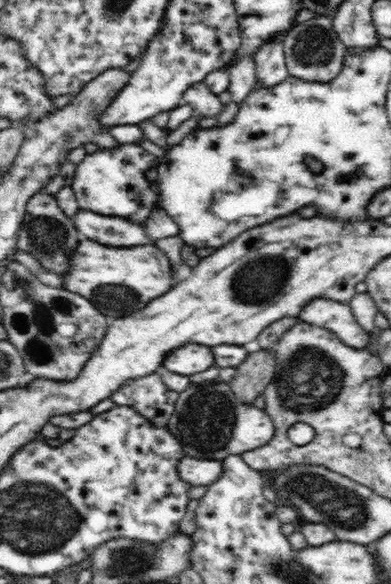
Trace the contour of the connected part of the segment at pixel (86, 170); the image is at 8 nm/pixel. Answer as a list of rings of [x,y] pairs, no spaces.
[[[121,144],[115,149],[88,152],[75,167],[71,187],[80,209],[103,216],[123,217],[133,223],[146,225],[152,212],[161,207],[159,184],[149,180],[147,171],[159,163],[157,156],[136,144]]]

